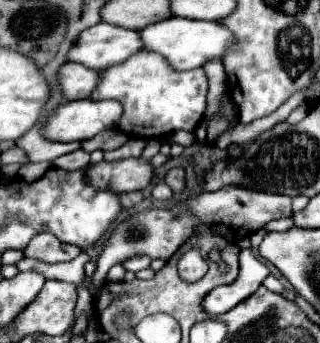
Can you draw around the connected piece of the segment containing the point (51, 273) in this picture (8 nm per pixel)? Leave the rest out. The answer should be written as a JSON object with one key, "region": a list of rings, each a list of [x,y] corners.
{"region":[[[80,254],[78,258],[74,258],[72,262],[68,264],[44,264],[42,260],[28,260],[28,258],[22,258],[16,266],[18,270],[36,270],[40,272],[46,280],[59,280],[60,282],[70,282],[76,286],[76,292],[78,292],[78,310],[84,310],[84,306],[88,306],[88,302],[92,300],[90,298],[90,292],[88,288],[84,286],[84,264],[88,262],[88,256],[86,254]]]}

